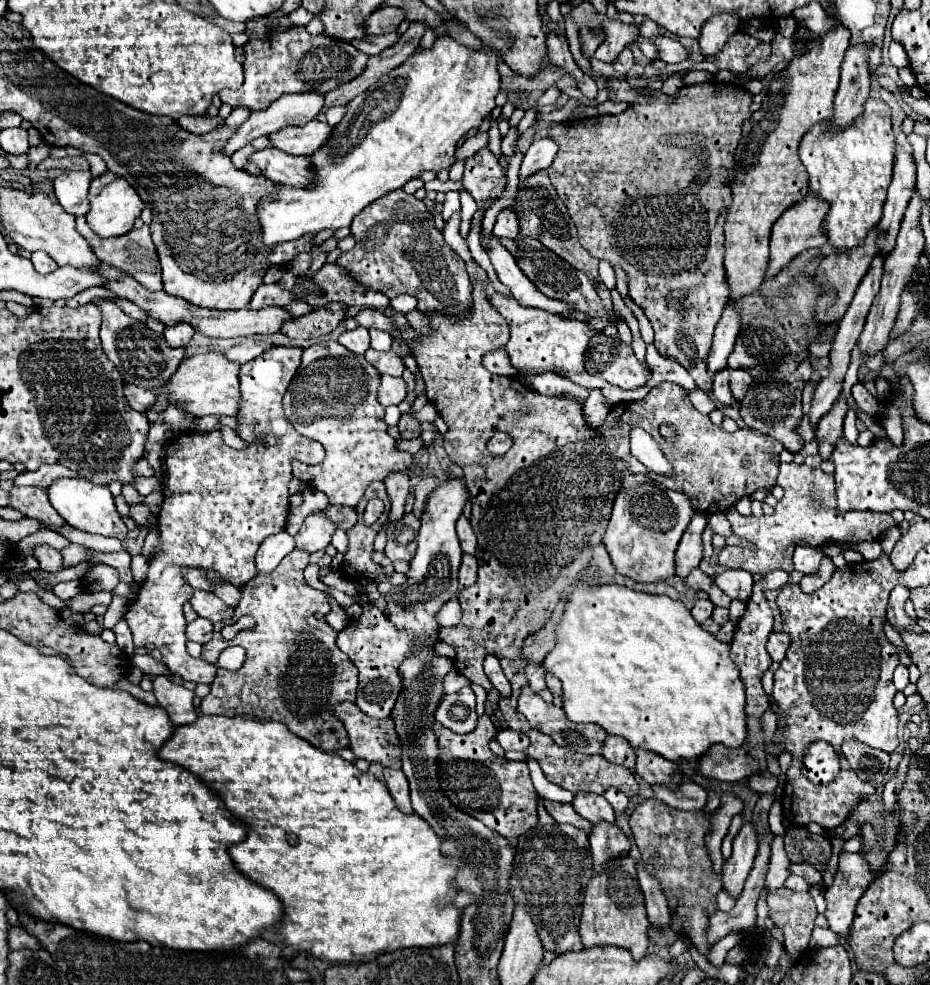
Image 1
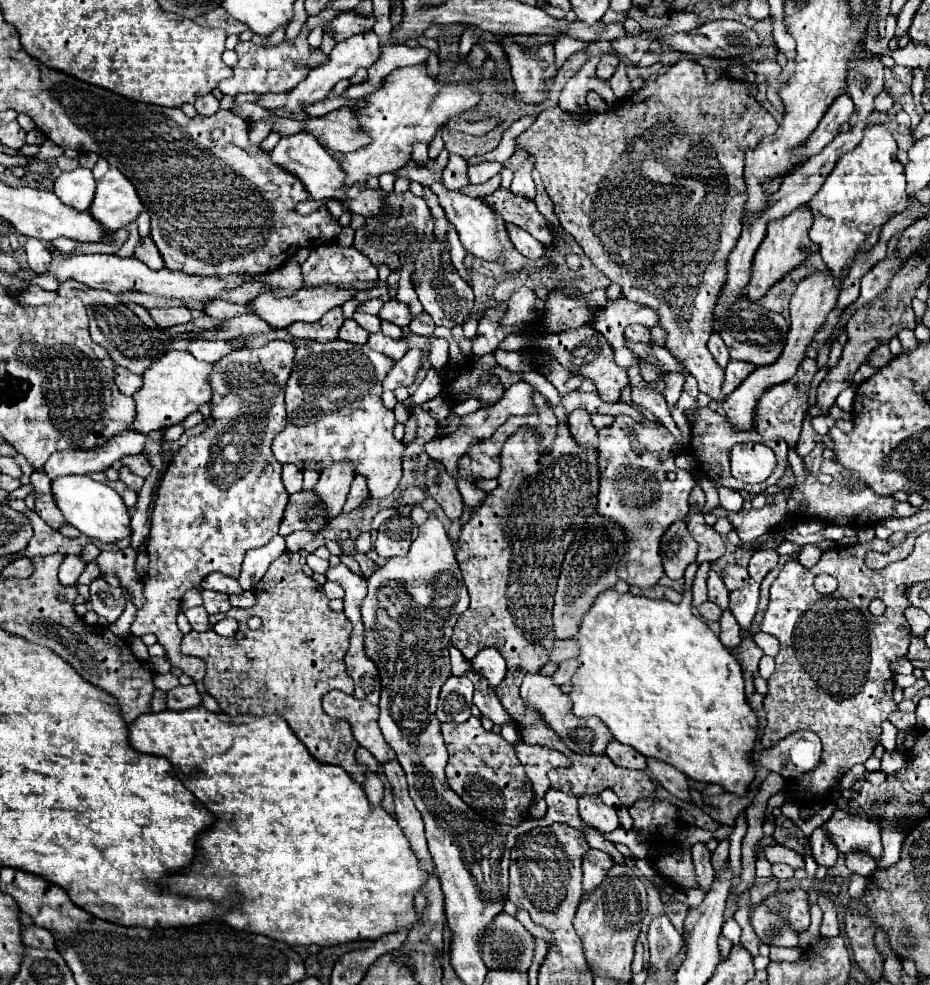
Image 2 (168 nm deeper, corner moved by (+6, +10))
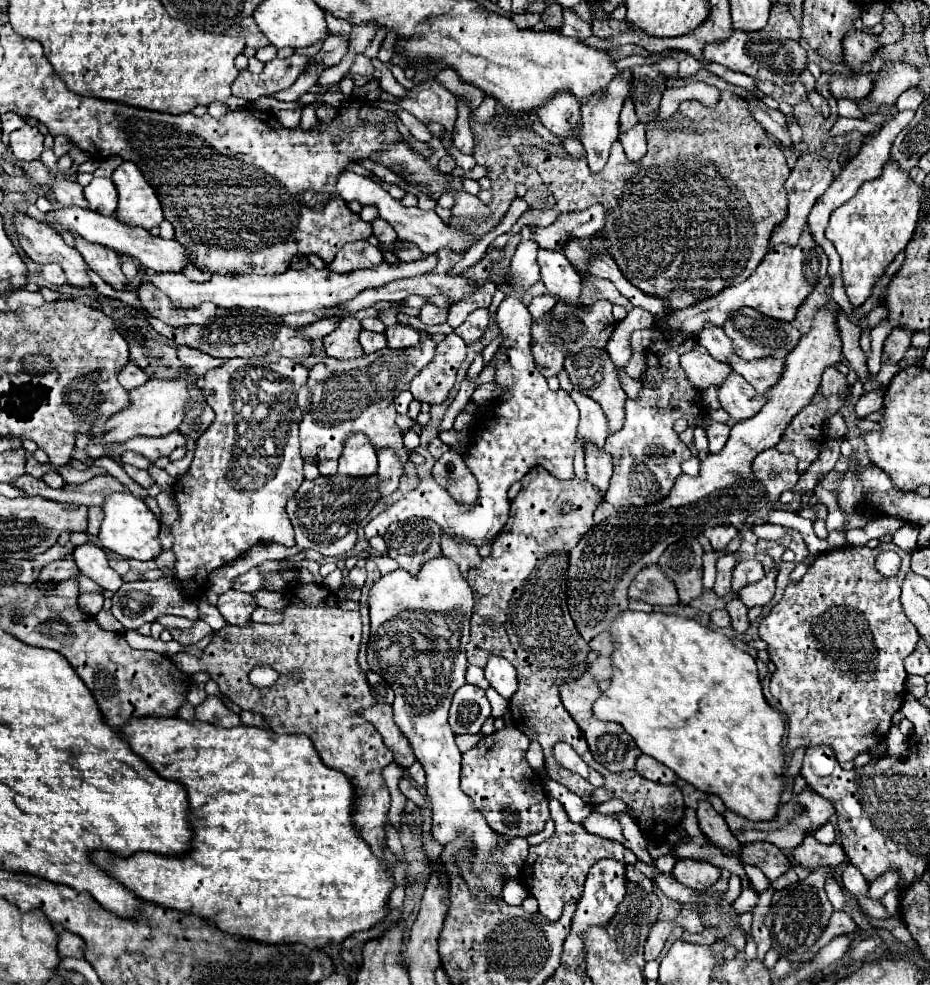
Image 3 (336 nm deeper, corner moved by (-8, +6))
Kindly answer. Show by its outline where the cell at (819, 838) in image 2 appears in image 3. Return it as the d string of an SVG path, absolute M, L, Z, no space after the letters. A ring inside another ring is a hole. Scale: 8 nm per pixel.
M817 867L815 871L809 873L807 879L797 881L795 885L785 887L781 891L775 891L771 907L765 915L765 925L771 933L773 949L777 949L781 957L801 955L821 937L821 933L833 913L833 907L825 895L823 885L825 885L825 879L833 877L833 875L835 875L835 867Z

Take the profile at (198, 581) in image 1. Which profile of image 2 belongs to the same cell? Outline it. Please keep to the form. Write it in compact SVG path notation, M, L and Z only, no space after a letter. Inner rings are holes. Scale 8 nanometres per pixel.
M211 573L203 579L203 589L215 589L215 591L221 591L221 593L243 593L241 585L237 583L237 579L229 579L229 577L223 577L221 573Z

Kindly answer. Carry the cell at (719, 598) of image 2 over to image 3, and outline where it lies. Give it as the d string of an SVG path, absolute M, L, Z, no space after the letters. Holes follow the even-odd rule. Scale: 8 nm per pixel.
M731 599L727 603L727 611L731 615L731 625L737 633L743 633L749 629L749 621L747 621L747 607L741 603L741 599Z

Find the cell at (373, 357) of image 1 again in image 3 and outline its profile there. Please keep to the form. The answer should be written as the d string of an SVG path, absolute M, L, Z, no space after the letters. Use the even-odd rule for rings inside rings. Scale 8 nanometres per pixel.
M395 325L395 327L387 327L385 331L387 335L387 345L391 349L405 349L405 347L417 347L421 343L419 333L413 327L403 327L403 325Z

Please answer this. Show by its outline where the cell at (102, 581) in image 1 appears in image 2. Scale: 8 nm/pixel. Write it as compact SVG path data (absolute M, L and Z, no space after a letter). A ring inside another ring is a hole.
M127 547L123 551L103 551L95 561L101 567L101 573L115 573L123 587L131 593L135 607L141 609L145 605L145 595L143 595L143 583L141 577L135 571L135 557L137 551L133 547Z

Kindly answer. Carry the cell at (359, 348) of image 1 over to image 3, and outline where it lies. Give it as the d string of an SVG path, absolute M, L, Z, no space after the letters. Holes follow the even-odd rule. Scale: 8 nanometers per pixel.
M361 331L359 335L359 341L361 341L361 347L365 353L373 353L373 351L379 351L387 345L387 339L383 333L373 333L373 331Z

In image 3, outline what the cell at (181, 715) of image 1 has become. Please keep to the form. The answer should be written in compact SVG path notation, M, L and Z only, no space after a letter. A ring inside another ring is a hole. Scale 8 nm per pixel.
M209 695L201 705L195 707L195 717L199 721L207 721L207 723L213 723L213 725L219 725L219 727L241 725L239 715L235 715L233 711L229 711L221 703L221 699L217 699L215 695Z

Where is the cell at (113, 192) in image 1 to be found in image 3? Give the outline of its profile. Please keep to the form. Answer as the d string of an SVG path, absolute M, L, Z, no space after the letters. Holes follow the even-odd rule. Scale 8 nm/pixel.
M123 161L111 175L119 193L117 219L125 225L153 229L163 221L163 211L153 187L141 177L135 163Z

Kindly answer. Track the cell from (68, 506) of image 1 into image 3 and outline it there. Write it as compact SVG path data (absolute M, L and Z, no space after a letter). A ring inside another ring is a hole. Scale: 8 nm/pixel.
M129 491L123 493L109 493L105 495L103 501L103 523L99 531L99 543L101 547L127 557L127 559L139 559L139 561L149 561L155 559L161 553L161 543L159 543L159 521L155 515L147 509L143 499L133 497Z

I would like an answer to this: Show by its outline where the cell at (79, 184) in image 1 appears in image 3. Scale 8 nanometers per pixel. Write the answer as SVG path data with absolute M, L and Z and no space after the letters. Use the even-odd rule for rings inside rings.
M95 177L85 189L83 195L93 211L99 211L103 215L113 215L117 207L117 189L111 179L107 177Z

